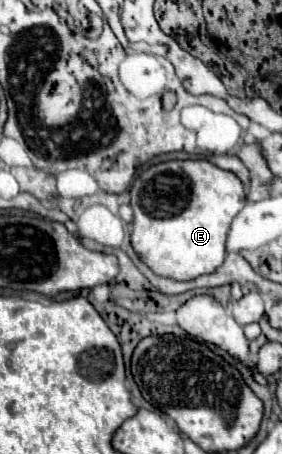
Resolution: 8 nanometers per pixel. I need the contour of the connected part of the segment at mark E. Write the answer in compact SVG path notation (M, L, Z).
M186 159L186 161L166 161L144 169L132 185L132 209L134 209L134 229L132 247L138 257L162 277L190 281L198 275L214 273L226 259L226 235L232 219L240 213L246 203L246 193L242 181L206 159Z

